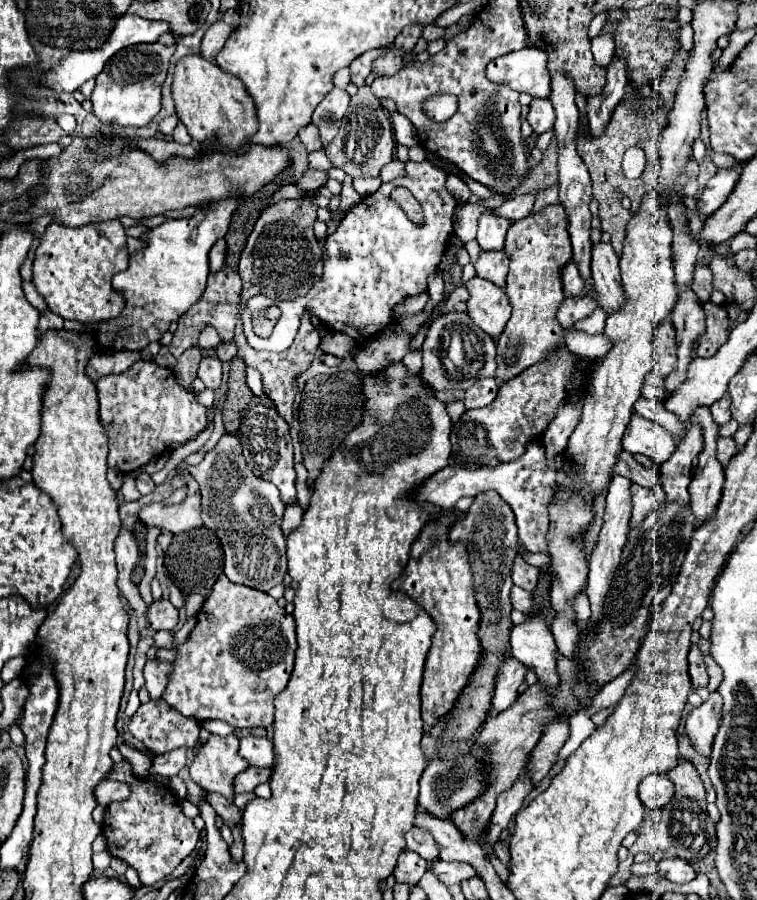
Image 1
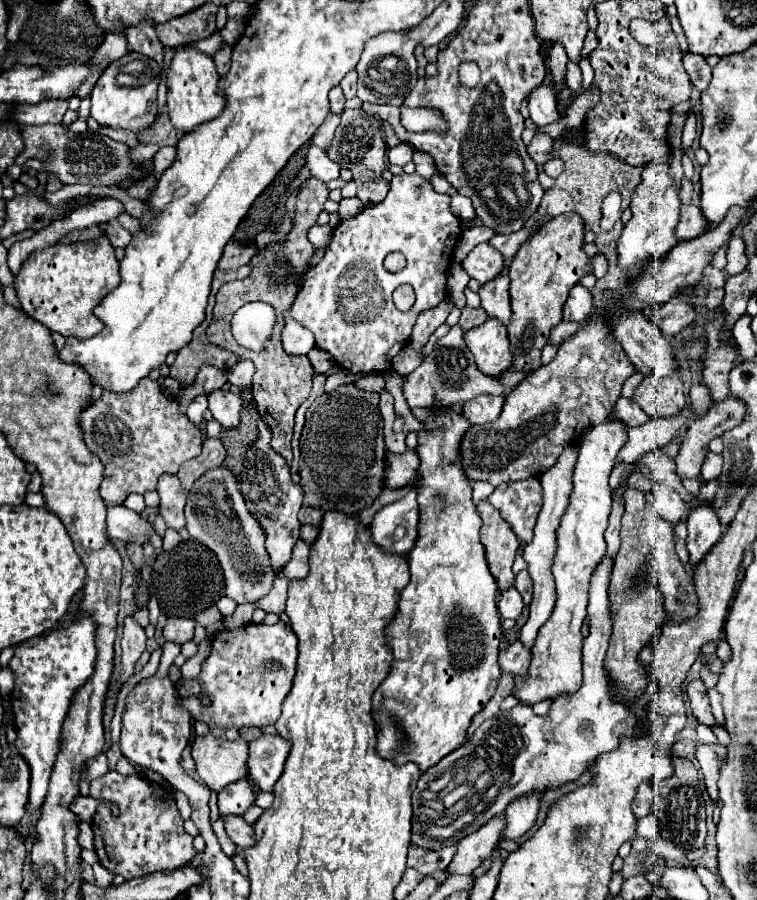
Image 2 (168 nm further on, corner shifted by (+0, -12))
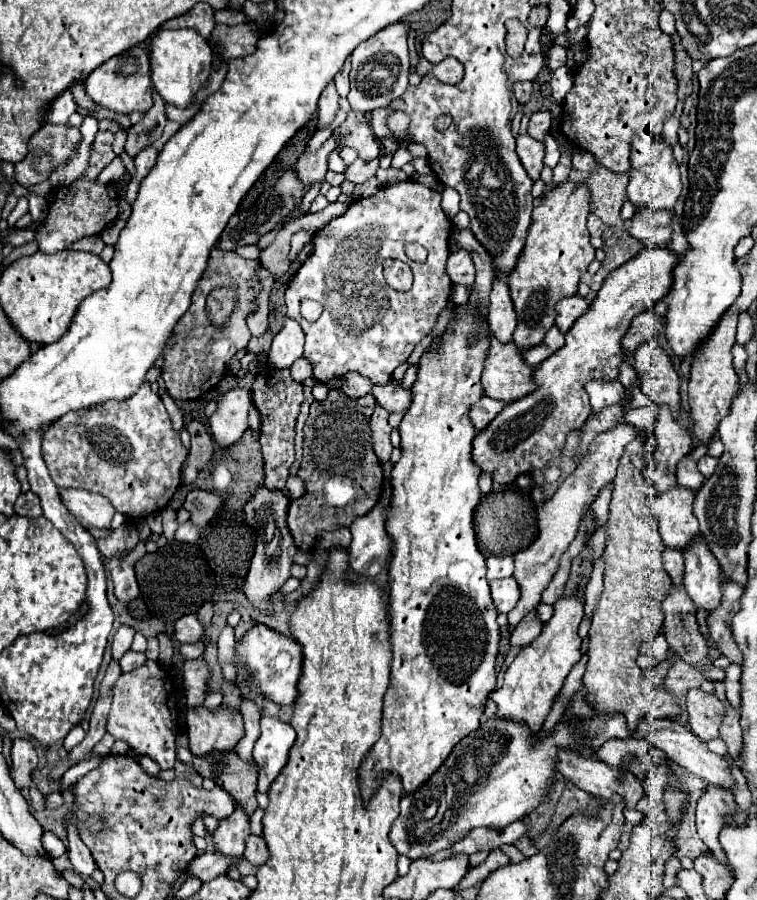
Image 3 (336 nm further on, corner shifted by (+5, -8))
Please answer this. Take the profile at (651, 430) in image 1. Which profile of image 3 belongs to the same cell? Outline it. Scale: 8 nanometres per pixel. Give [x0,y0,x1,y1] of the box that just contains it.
[653,488,701,550]

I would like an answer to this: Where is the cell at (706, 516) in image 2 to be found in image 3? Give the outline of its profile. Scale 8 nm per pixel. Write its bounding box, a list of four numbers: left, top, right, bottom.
[683,538,721,616]

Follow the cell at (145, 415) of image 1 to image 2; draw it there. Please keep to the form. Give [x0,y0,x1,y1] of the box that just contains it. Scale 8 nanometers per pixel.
[80,378,202,506]

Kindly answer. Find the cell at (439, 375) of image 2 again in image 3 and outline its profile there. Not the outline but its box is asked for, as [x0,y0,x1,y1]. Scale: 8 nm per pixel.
[371,380,411,412]

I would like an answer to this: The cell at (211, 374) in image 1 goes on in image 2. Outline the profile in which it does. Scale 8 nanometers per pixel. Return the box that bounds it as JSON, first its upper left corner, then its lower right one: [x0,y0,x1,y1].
[206,390,242,428]

